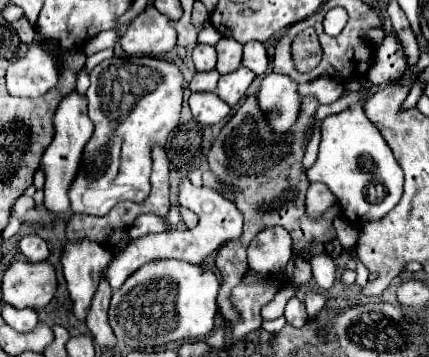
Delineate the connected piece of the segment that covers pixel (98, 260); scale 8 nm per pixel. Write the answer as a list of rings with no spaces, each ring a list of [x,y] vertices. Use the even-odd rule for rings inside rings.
[[[95,241],[67,243],[61,263],[67,279],[67,289],[73,299],[73,313],[85,321],[85,313],[97,291],[103,269],[107,269],[113,253]]]

